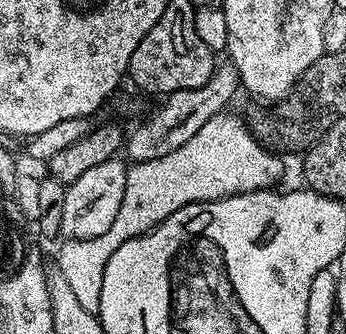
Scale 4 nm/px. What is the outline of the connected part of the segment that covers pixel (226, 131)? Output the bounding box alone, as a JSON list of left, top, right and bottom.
[57,111,283,313]

